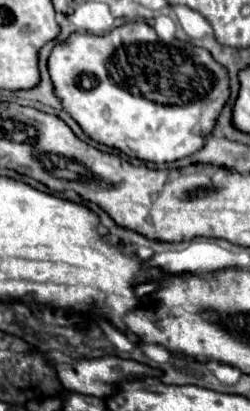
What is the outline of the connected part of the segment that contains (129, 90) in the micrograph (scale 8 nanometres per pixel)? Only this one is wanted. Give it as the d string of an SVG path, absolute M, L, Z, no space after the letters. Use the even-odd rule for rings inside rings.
M125 23L113 29L109 35L89 35L75 33L65 43L59 43L49 57L49 73L55 85L57 97L63 101L65 111L83 127L83 131L107 147L115 147L129 157L139 157L141 161L165 163L183 159L207 141L211 135L221 109L225 107L231 85L229 73L219 65L207 49L193 47L179 39L163 43L153 27L147 23ZM79 75L93 77L93 89L85 91L77 85Z

